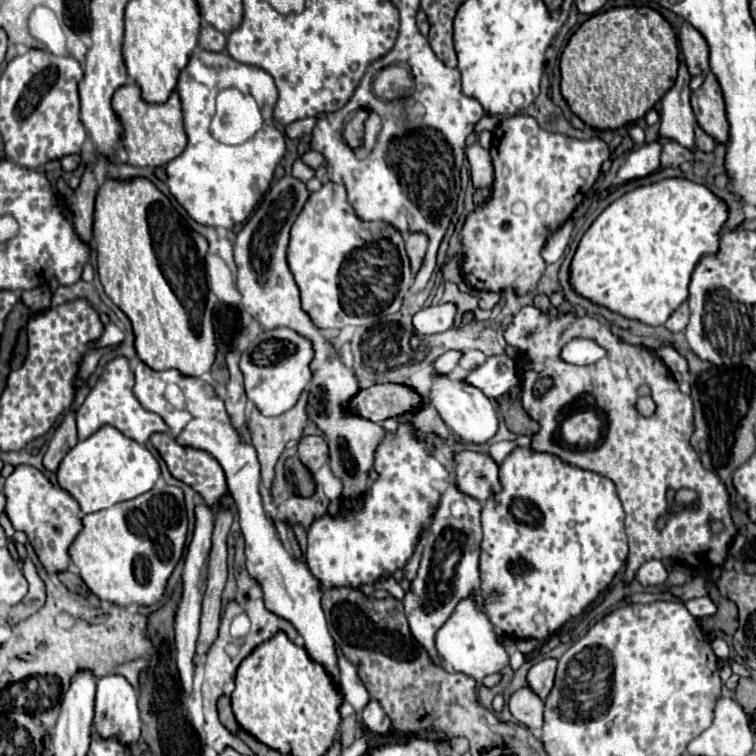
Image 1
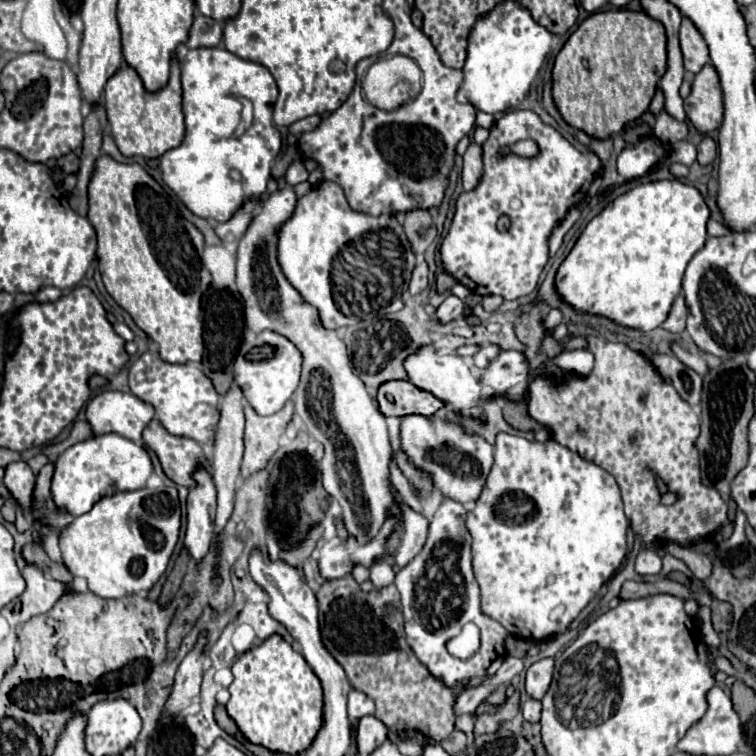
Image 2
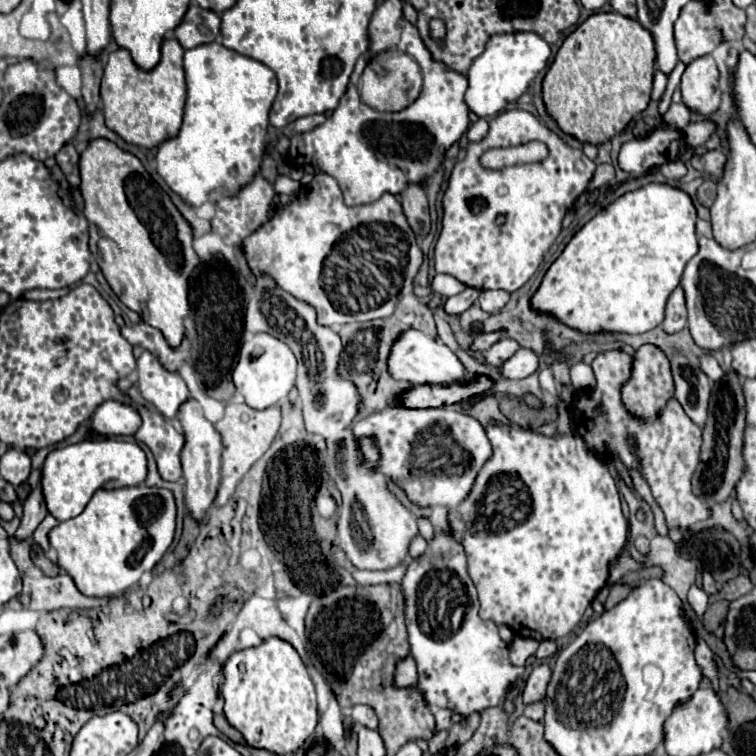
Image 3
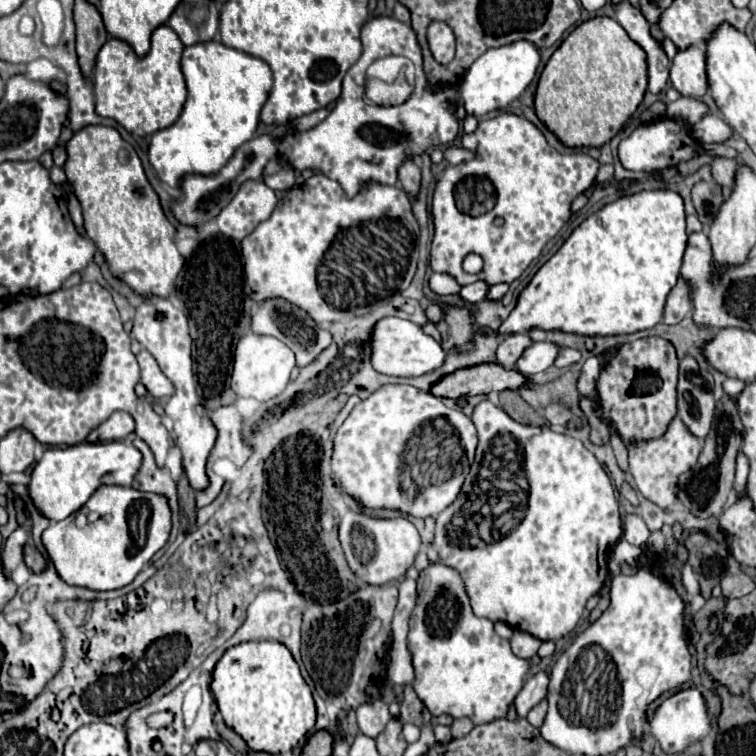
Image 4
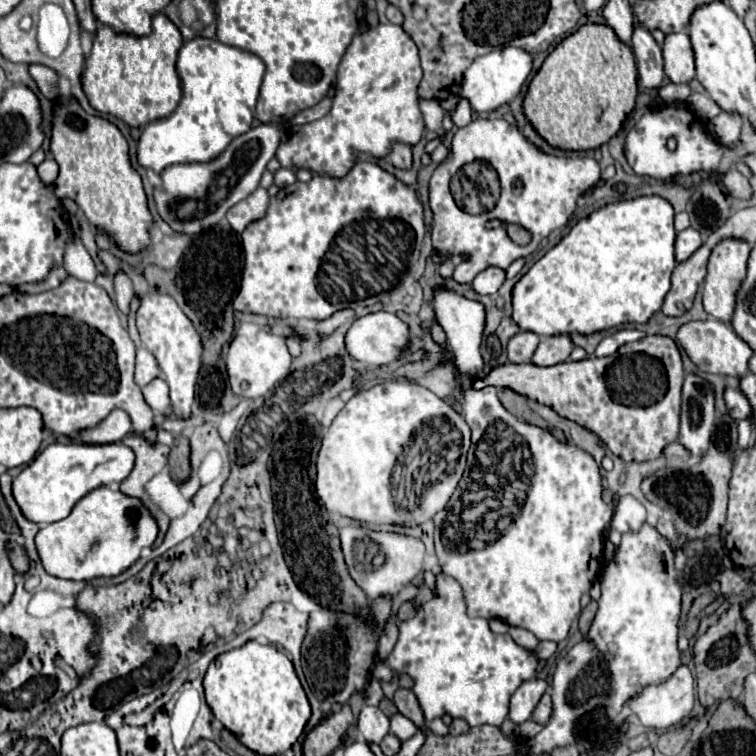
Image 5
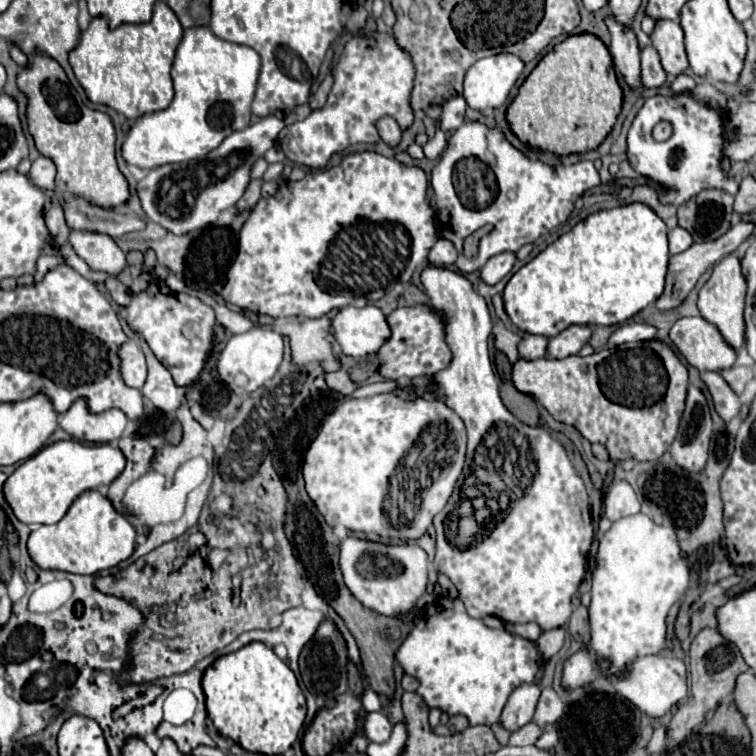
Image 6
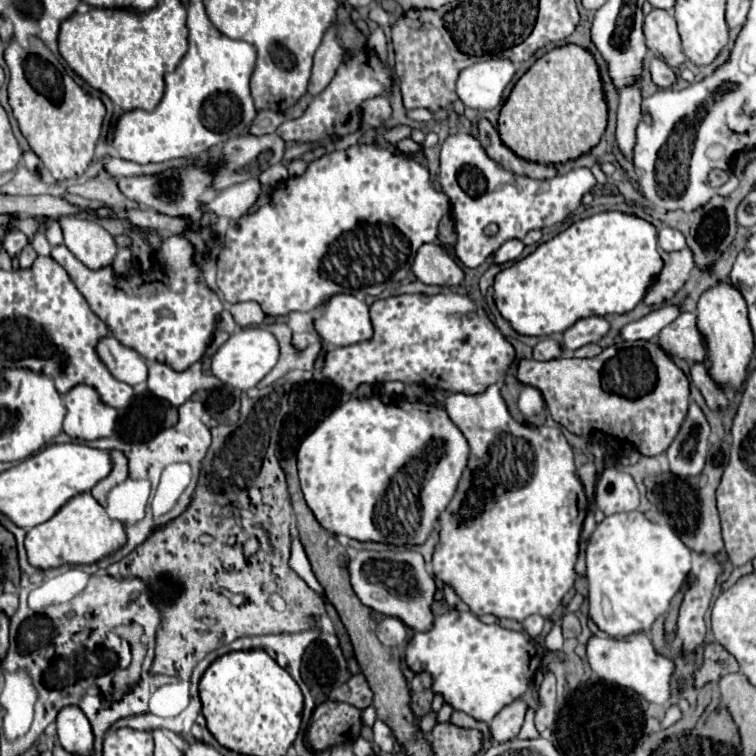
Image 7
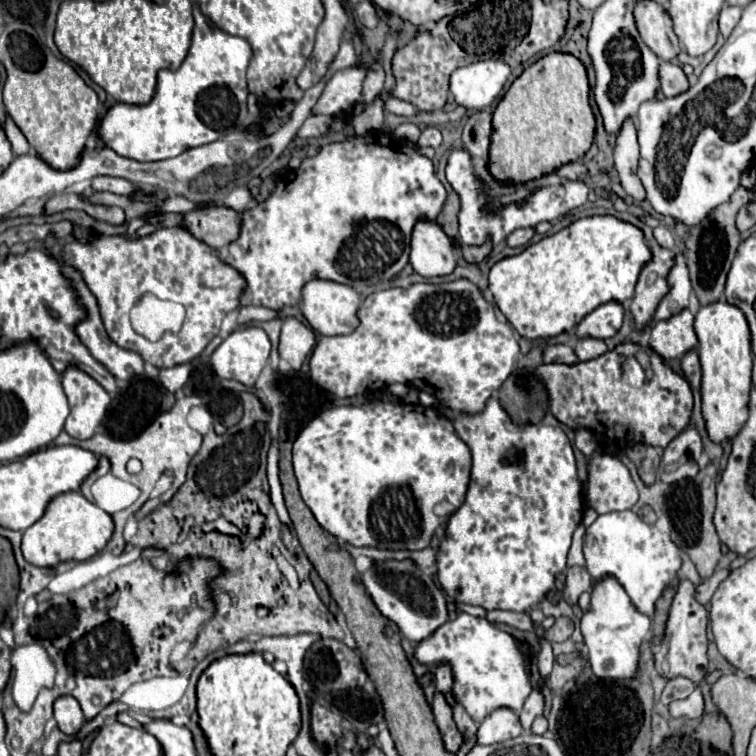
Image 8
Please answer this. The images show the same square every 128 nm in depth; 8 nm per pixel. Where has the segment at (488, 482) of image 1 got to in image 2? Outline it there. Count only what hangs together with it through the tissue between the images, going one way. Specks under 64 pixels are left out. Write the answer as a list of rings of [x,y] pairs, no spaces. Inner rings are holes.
[[[420,414],[400,418],[400,450],[414,466],[424,470],[432,478],[434,488],[444,498],[456,500],[466,506],[478,500],[494,462],[492,446],[482,436],[466,432],[456,422]]]

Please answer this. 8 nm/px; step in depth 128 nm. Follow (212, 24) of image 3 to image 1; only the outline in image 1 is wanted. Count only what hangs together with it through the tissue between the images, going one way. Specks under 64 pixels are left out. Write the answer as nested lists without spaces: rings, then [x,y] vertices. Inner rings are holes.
[[[206,24],[200,30],[198,46],[204,48],[204,50],[210,50],[210,52],[222,52],[226,48],[226,34],[222,34],[220,30],[216,30],[210,24]]]

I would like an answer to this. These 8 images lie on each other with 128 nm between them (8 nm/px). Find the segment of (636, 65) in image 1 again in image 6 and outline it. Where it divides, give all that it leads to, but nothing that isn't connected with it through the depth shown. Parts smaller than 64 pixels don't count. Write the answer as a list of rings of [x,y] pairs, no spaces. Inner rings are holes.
[[[576,34],[568,36],[564,42],[556,44],[538,66],[530,72],[530,76],[520,86],[516,98],[506,110],[506,120],[510,124],[512,134],[516,134],[524,144],[534,150],[552,152],[556,156],[580,154],[598,148],[604,138],[610,134],[622,106],[622,88],[618,84],[612,54],[608,48],[592,34]]]

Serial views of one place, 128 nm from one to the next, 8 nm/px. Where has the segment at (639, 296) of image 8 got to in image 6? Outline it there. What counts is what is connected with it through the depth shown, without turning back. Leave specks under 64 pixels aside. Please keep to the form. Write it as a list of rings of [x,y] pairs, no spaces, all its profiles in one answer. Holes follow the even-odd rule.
[[[740,220],[740,222],[732,224],[732,228],[730,228],[722,238],[718,238],[718,240],[714,240],[714,242],[692,244],[688,250],[670,256],[670,260],[668,260],[668,274],[666,274],[666,286],[664,286],[662,296],[656,300],[656,308],[660,308],[660,310],[676,308],[676,306],[688,296],[688,292],[694,288],[694,284],[698,282],[698,278],[700,278],[712,264],[716,264],[716,262],[722,260],[726,254],[734,252],[744,240],[748,240],[750,234],[752,234],[752,230],[754,230],[754,226],[752,226],[750,222]]]

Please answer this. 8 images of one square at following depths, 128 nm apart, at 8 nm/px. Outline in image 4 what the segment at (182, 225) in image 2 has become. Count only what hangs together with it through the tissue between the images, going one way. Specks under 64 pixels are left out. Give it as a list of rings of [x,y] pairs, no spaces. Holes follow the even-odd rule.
[[[90,124],[88,128],[80,128],[72,134],[72,138],[66,142],[66,162],[64,172],[66,180],[70,182],[76,198],[82,204],[84,212],[84,228],[90,240],[96,242],[96,248],[106,256],[112,274],[120,276],[126,284],[130,284],[136,292],[148,296],[170,296],[174,292],[174,280],[178,272],[182,270],[184,258],[180,256],[178,248],[174,246],[174,226],[166,220],[160,200],[156,192],[152,190],[150,182],[146,180],[144,168],[140,164],[140,158],[136,150],[120,136],[118,130],[110,126],[96,126]]]

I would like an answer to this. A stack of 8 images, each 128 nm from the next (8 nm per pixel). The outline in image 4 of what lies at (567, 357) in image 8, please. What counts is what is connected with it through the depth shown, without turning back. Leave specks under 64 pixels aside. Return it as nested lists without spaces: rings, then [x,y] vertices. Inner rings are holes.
[[[508,334],[504,342],[498,346],[498,362],[504,368],[514,368],[516,360],[530,344],[532,344],[532,338],[528,334]]]

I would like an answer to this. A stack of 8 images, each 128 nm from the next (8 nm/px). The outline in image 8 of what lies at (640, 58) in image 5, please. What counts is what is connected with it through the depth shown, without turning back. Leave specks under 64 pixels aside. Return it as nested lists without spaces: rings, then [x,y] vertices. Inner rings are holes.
[[[662,62],[660,64],[660,82],[662,82],[662,92],[666,98],[678,96],[680,92],[688,90],[688,78],[678,64]]]

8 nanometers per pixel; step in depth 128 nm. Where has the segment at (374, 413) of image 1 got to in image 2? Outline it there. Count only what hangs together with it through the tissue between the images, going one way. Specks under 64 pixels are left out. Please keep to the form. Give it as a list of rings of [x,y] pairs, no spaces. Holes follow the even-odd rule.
[[[392,380],[378,388],[376,396],[380,404],[380,412],[384,416],[406,416],[406,414],[422,414],[432,416],[436,410],[444,408],[436,396],[416,388],[412,382]]]

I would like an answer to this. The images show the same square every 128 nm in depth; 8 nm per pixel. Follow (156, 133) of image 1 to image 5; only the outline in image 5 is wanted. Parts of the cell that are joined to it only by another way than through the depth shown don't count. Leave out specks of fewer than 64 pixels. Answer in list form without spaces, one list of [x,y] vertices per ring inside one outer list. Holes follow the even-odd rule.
[[[162,12],[154,16],[152,32],[146,36],[118,34],[108,26],[100,26],[80,76],[84,94],[98,112],[112,114],[130,126],[144,126],[152,120],[166,118],[182,98],[182,86],[176,72],[176,58],[182,44],[184,38],[180,30]]]

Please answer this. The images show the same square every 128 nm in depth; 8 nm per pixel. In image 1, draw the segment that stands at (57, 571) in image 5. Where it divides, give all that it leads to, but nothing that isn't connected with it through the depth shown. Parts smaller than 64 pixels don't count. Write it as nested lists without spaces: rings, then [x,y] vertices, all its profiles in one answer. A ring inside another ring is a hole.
[[[152,488],[106,510],[84,514],[82,526],[68,554],[84,584],[100,600],[120,606],[128,606],[130,602],[150,606],[164,596],[166,580],[182,556],[188,532],[184,494],[180,488]]]

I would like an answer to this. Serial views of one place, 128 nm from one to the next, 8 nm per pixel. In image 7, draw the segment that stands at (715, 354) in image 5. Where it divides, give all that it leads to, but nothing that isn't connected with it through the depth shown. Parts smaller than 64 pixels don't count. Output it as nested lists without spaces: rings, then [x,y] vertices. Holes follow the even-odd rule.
[[[682,312],[660,334],[658,344],[668,356],[678,356],[688,362],[706,362],[706,346],[702,334],[696,330],[696,316]]]

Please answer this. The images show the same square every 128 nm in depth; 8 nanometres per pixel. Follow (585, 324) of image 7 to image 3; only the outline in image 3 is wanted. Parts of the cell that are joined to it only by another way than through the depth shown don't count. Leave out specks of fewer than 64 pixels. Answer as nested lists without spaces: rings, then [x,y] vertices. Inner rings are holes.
[[[520,348],[510,360],[504,362],[502,376],[514,378],[514,380],[528,378],[530,374],[534,374],[538,370],[538,360],[540,358],[536,352],[532,352],[530,348]]]

